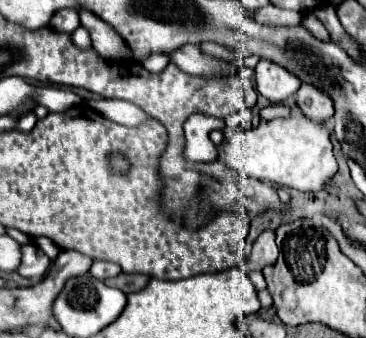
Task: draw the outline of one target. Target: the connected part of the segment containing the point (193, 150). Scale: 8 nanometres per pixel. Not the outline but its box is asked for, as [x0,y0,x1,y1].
[184,113,224,161]

